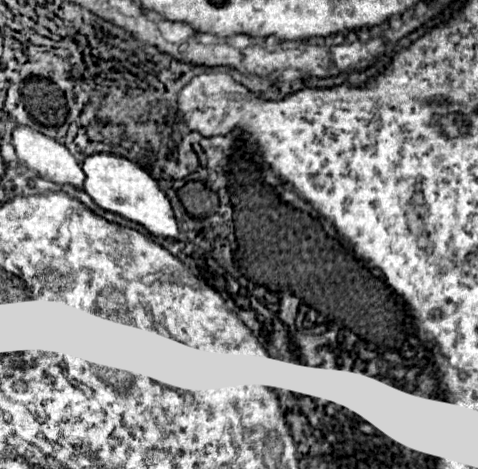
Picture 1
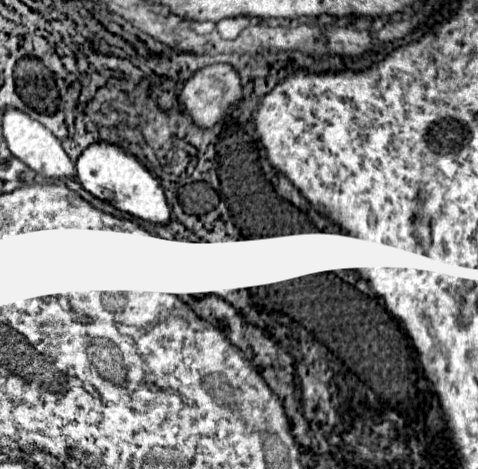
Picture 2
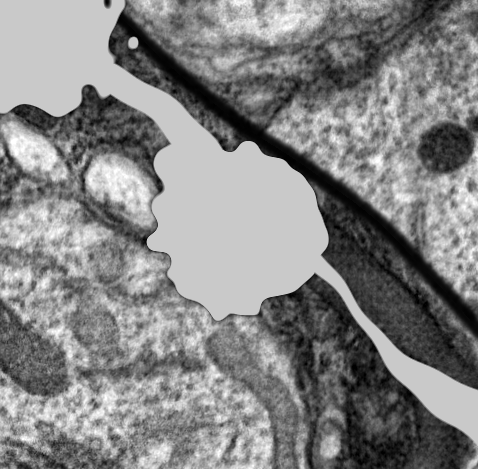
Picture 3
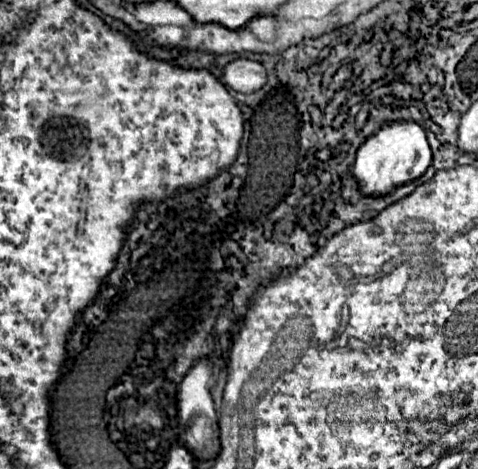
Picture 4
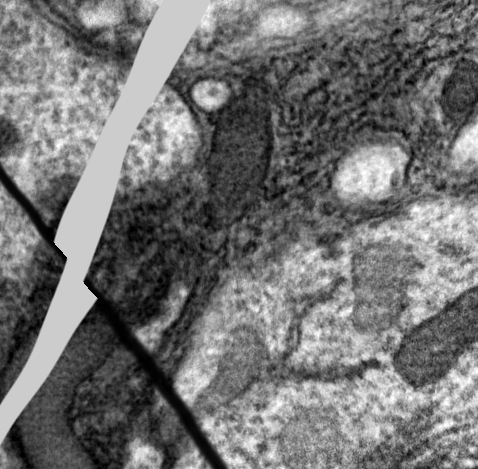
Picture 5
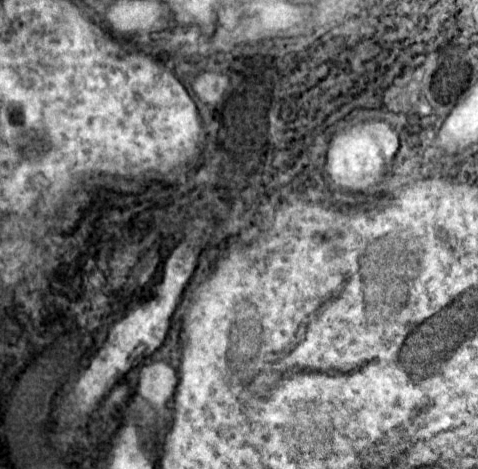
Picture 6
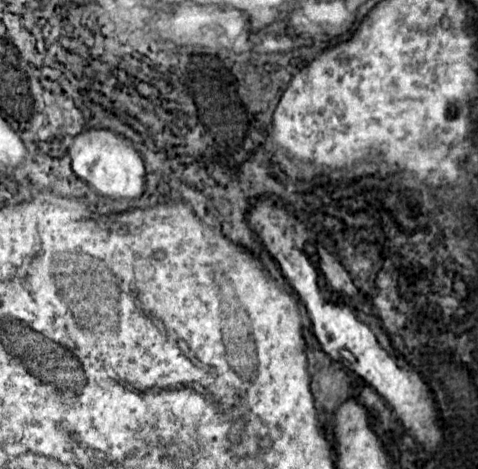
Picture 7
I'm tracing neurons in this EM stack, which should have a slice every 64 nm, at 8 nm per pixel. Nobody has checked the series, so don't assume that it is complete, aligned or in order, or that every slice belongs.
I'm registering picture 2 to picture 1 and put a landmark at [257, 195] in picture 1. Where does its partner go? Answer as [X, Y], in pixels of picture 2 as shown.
[250, 196]

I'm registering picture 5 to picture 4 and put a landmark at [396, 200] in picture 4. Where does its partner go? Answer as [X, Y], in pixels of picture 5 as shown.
[362, 228]

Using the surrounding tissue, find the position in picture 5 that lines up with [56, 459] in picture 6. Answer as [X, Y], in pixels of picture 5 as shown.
[68, 446]

